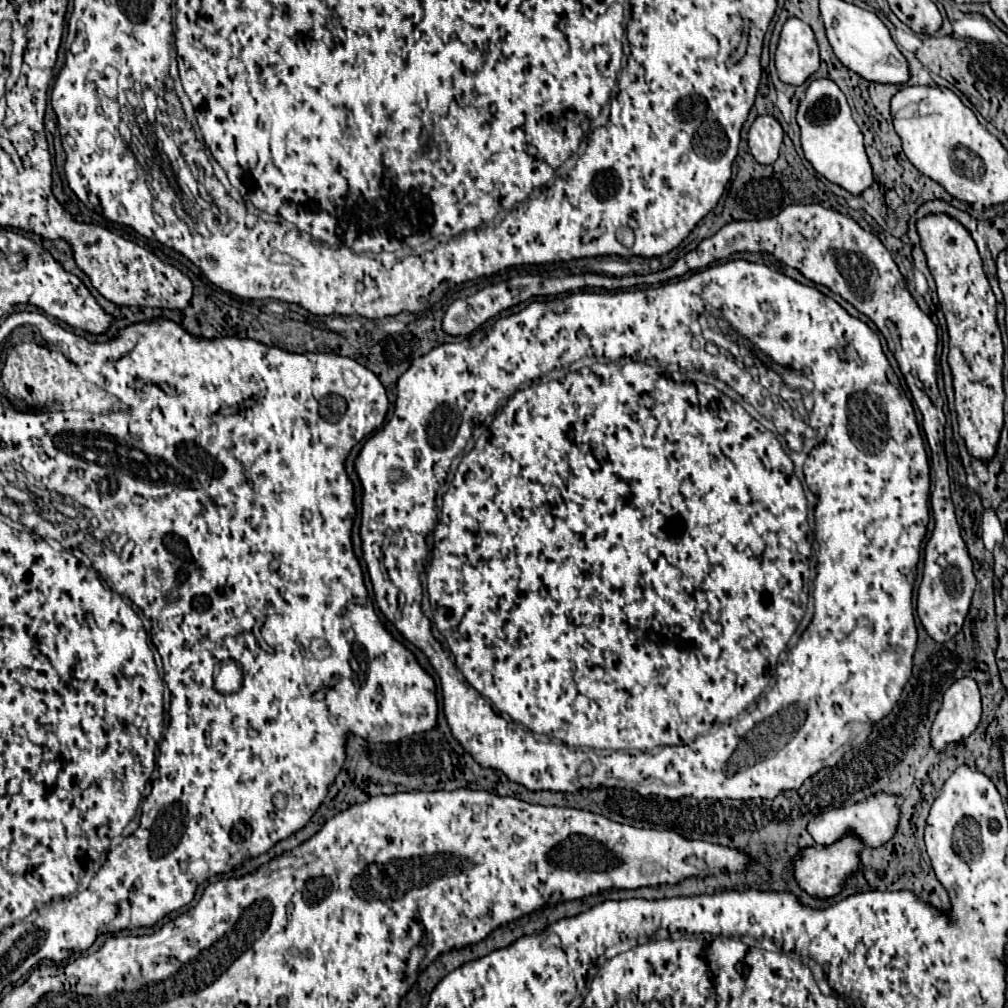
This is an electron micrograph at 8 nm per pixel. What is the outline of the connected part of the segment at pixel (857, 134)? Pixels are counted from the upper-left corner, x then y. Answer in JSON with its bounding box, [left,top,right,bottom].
[797,79,873,195]

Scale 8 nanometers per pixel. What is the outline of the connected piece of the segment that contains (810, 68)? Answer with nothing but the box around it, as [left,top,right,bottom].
[775,17,819,85]

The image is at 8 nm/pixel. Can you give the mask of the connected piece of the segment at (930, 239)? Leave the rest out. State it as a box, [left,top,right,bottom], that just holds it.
[917,213,1003,461]

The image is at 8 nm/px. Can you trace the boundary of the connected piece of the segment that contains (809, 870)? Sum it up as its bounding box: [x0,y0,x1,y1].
[795,833,863,899]

